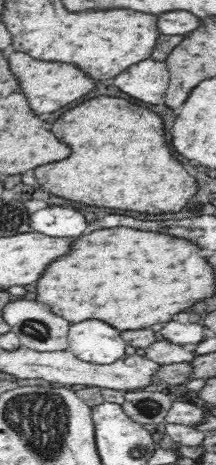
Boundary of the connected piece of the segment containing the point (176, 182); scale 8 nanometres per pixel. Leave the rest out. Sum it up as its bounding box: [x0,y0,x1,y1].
[33,96,197,214]

